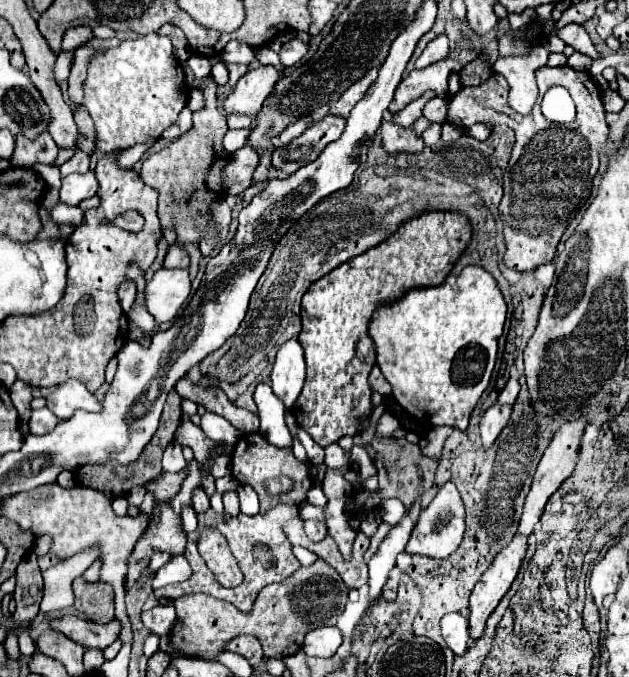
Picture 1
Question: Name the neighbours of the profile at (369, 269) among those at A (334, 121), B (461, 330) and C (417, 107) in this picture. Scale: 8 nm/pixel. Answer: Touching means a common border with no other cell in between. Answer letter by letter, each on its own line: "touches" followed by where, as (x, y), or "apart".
A: apart
B: touches (387, 303)
C: apart

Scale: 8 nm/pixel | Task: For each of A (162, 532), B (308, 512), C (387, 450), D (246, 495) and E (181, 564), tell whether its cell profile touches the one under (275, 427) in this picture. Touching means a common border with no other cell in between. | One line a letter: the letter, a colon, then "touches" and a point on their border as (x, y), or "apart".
A: apart
B: apart
C: apart
D: apart
E: apart

